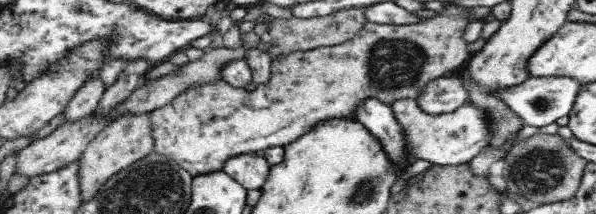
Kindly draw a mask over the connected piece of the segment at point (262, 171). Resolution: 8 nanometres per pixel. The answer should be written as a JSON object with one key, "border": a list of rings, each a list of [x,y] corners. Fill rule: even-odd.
{"border":[[[252,153],[240,154],[227,159],[222,171],[232,176],[243,188],[247,190],[260,190],[268,178],[270,164],[265,157],[259,157]]]}

